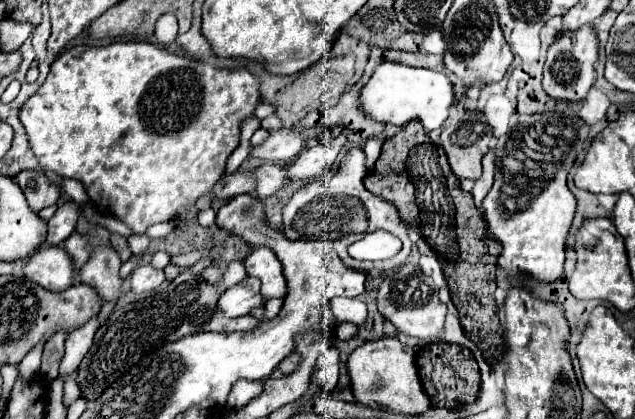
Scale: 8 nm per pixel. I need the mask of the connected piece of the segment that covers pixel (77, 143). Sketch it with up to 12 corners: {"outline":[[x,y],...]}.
{"outline":[[66,50],[20,108],[42,170],[136,234],[222,178],[244,68]]}

